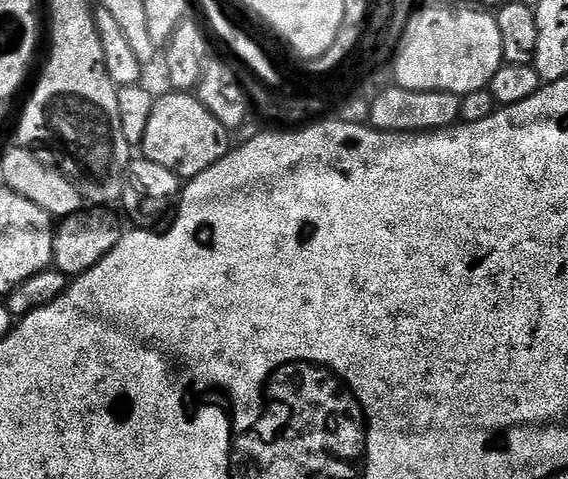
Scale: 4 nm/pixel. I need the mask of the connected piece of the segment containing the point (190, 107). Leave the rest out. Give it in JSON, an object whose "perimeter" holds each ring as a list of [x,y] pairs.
{"perimeter":[[[167,92],[167,95],[156,97],[153,104],[153,113],[149,116],[149,125],[145,128],[145,140],[141,147],[142,157],[153,160],[153,164],[162,164],[169,168],[181,180],[196,178],[201,172],[205,172],[213,164],[217,164],[220,158],[227,157],[229,145],[227,146],[229,131],[218,122],[205,108],[205,104],[194,93],[191,92]]]}

